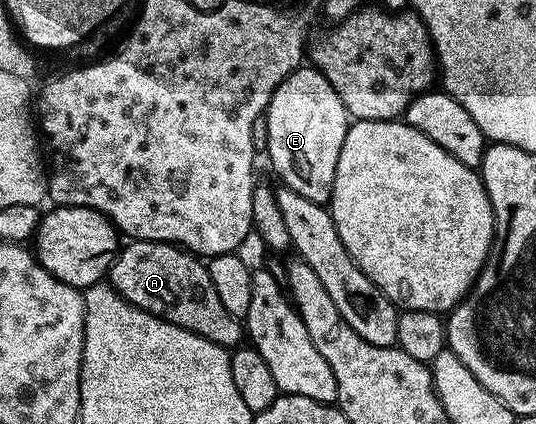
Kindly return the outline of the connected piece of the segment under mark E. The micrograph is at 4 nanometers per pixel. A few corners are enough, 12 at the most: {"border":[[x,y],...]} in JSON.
{"border":[[312,65],[263,116],[269,159],[307,201],[333,196],[351,116]]}

